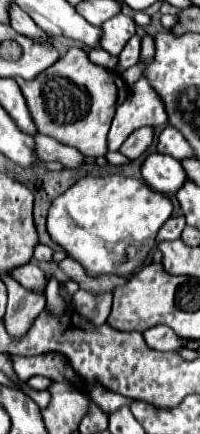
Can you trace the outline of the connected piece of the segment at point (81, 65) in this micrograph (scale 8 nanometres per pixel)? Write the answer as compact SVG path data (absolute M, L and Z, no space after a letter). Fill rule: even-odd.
M73 46L49 70L43 70L33 80L17 78L17 84L27 100L27 108L37 126L37 132L57 138L61 144L77 148L83 156L107 154L107 132L119 102L127 96L127 84L113 70L89 62L83 48Z

